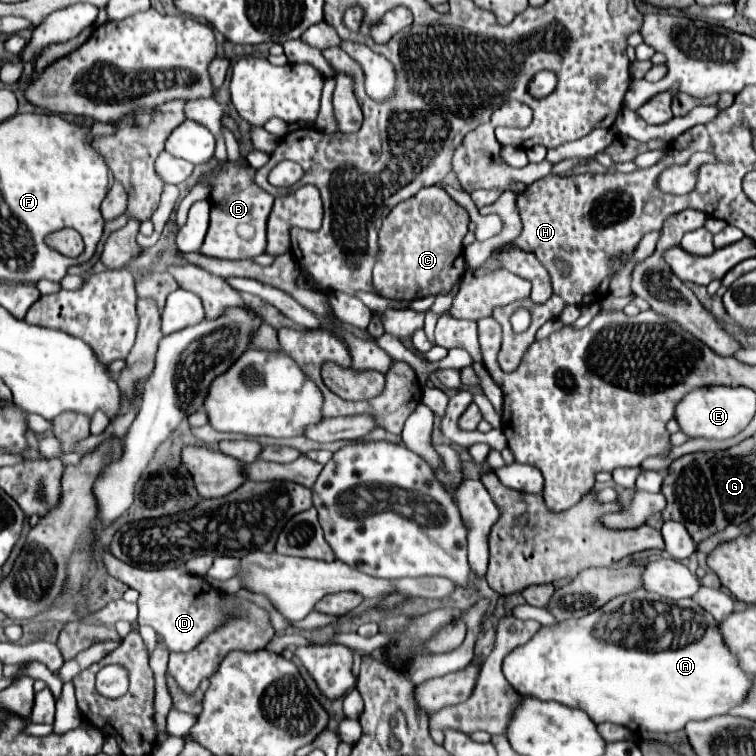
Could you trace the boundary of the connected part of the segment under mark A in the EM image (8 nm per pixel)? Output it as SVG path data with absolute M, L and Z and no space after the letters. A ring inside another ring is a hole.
M640 590L614 598L602 610L604 614L596 610L590 616L578 620L564 620L556 626L542 626L530 642L514 648L506 656L502 664L506 680L522 696L538 698L544 702L554 700L570 708L580 708L594 724L612 722L622 724L632 732L638 728L640 732L656 734L678 732L690 720L708 720L712 716L728 714L730 708L746 700L752 688L752 676L742 672L738 658L730 652L730 648L726 648L718 622L704 608L694 604L692 598L682 602L662 600L660 596L654 596L654 592ZM634 636L636 650L622 648L626 642L632 642Z

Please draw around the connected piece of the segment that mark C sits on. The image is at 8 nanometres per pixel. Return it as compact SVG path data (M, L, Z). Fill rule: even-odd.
M422 188L416 196L396 204L380 228L380 256L374 266L376 292L392 300L444 294L464 274L462 238L466 232L468 212L442 188ZM414 224L430 224L430 228Z

